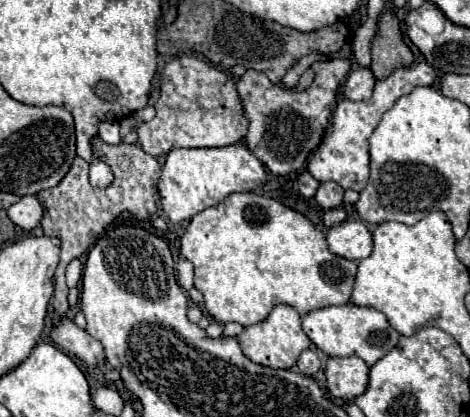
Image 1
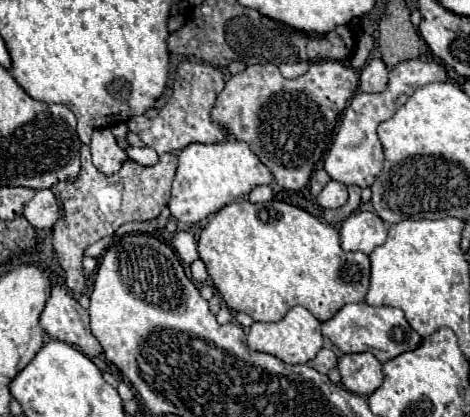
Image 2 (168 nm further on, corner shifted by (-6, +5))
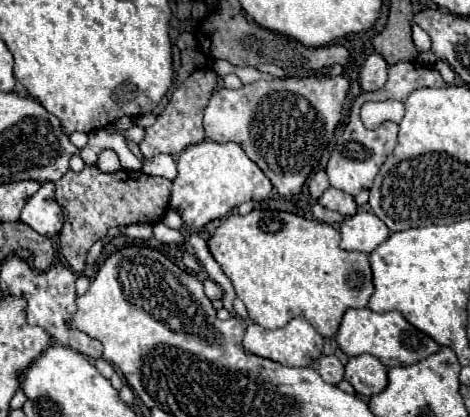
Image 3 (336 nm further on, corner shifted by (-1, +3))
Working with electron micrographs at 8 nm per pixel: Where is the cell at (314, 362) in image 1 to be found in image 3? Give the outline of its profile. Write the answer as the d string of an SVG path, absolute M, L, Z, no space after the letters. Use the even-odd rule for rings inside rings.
M321 356L317 360L317 370L329 384L339 384L343 380L343 364L337 360L337 356Z

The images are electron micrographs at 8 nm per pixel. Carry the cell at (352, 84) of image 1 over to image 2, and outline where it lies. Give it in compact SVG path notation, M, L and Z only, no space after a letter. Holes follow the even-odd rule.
M372 58L360 72L362 92L382 92L388 84L388 68L380 58Z

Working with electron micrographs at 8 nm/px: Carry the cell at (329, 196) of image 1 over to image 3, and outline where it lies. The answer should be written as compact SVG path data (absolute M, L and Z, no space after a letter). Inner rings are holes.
M327 188L317 202L319 202L323 208L341 212L343 216L353 216L353 214L357 212L357 204L355 204L353 196L341 192L341 190L337 190L337 188Z

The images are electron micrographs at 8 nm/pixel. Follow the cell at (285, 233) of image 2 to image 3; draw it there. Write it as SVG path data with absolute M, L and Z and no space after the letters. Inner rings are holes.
M253 210L247 216L231 214L219 222L207 248L233 282L249 318L275 330L293 316L305 316L325 338L335 336L347 308L365 308L373 294L369 258L363 252L339 248L339 232L323 222L279 210Z

